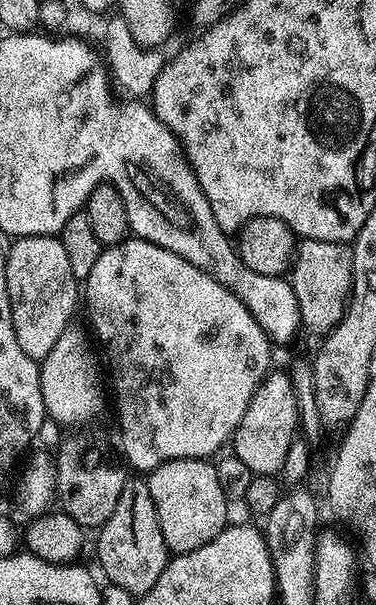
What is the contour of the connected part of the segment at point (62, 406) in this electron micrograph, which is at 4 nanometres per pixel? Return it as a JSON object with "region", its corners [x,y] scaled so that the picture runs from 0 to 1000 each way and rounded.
{"region":[[[184,542],[165,549],[165,555],[154,555],[154,565],[144,569],[144,575],[133,575],[133,582],[104,600],[106,633],[112,635],[112,661],[117,663],[117,683],[130,693],[138,691],[165,702],[181,704],[170,707],[223,707],[234,696],[263,681],[277,671],[277,651],[282,658],[282,645],[266,640],[266,612],[255,607],[255,592],[245,587],[247,567],[239,564],[237,554],[221,552],[213,545]]]}

